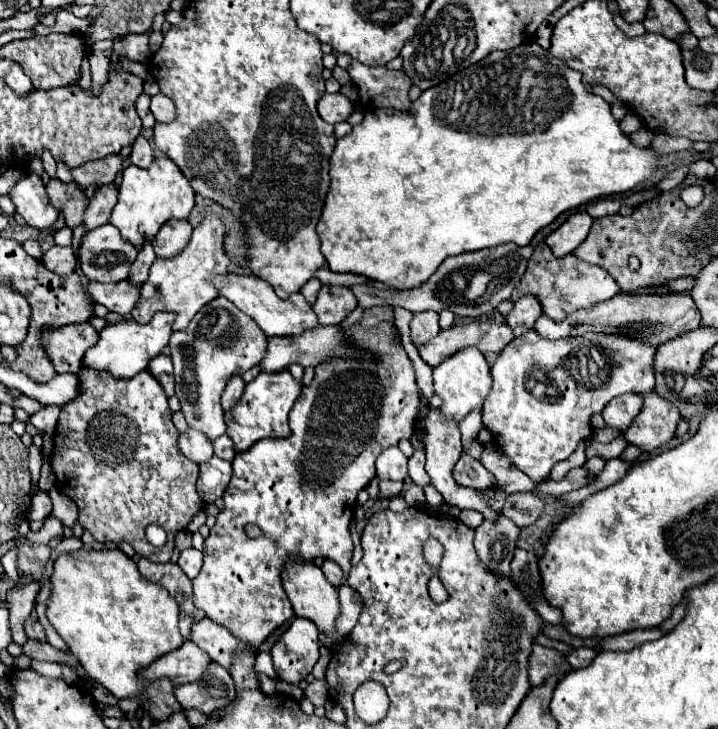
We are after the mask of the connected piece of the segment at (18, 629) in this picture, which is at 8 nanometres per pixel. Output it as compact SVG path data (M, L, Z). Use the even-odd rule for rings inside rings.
M36 580L8 590L6 600L10 602L10 628L12 628L12 638L18 644L24 644L28 640L28 636L24 634L24 622L30 618L34 610L34 598L38 590L40 584Z

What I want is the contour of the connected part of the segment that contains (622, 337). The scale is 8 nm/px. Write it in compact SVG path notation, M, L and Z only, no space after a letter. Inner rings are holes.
M588 332L580 338L562 338L554 342L544 340L536 334L518 336L500 352L490 370L494 384L482 408L482 422L490 430L506 458L528 478L532 478L534 482L542 482L548 478L554 464L566 460L576 450L580 440L592 436L592 414L602 412L602 408L620 394L644 394L654 390L654 354L656 346L640 342L628 334Z

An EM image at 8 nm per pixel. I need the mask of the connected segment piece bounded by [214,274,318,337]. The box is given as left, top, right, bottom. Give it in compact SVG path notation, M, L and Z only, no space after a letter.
M238 274L218 276L214 280L214 284L222 296L226 296L236 308L240 308L244 314L248 314L268 337L300 336L306 330L314 330L318 326L316 312L312 310L310 302L300 292L282 300L276 296L274 288L268 282L264 282L260 278L252 278L252 276L238 276Z

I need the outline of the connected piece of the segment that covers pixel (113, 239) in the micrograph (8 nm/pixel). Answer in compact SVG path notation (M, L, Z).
M112 224L88 230L82 238L82 272L96 282L122 282L130 274L138 250Z

